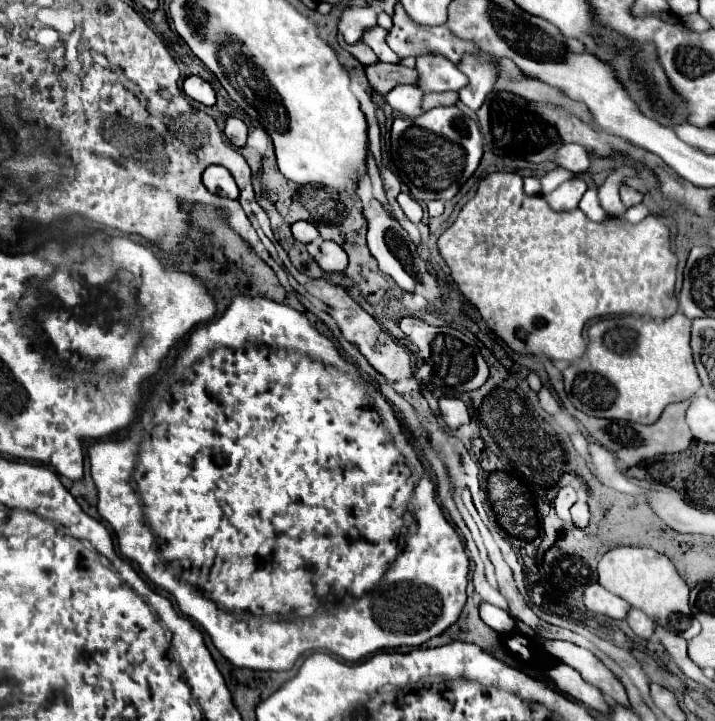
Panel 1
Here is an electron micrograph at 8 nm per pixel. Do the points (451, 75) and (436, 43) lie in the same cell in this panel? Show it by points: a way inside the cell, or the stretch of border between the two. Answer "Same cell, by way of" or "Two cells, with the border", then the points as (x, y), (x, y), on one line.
Two cells, with the border (416, 58), (425, 55), (426, 53), (433, 53), (434, 55), (442, 55), (442, 57), (449, 59), (450, 61), (452, 61), (452, 63), (457, 64)

